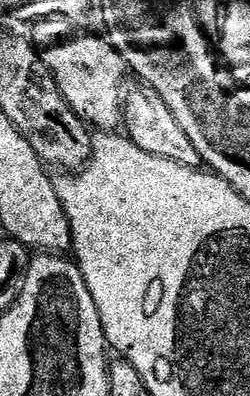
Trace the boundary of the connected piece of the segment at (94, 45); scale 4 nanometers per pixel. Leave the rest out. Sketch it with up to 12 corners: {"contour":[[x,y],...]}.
{"contour":[[64,17],[30,40],[64,102],[93,130],[119,130],[126,66],[103,36]]}

